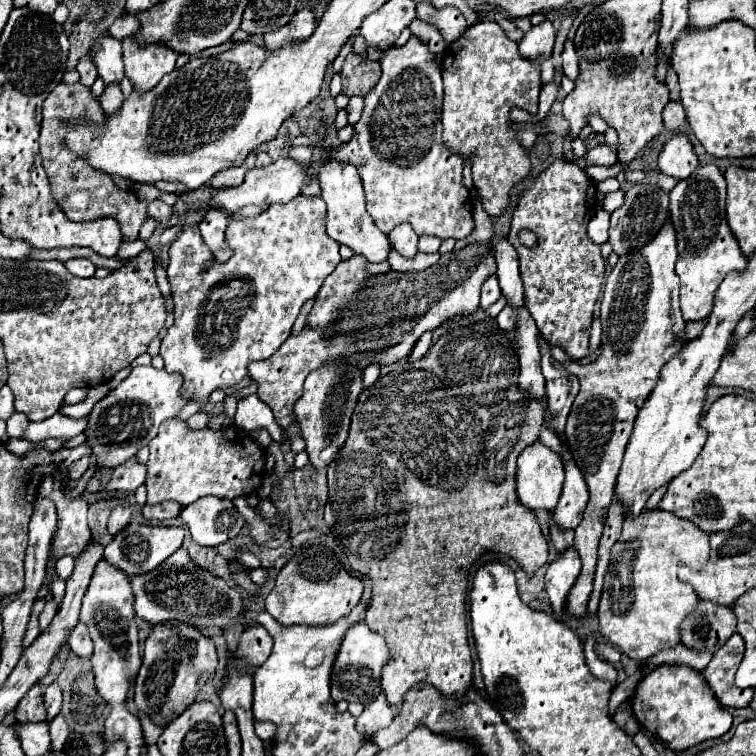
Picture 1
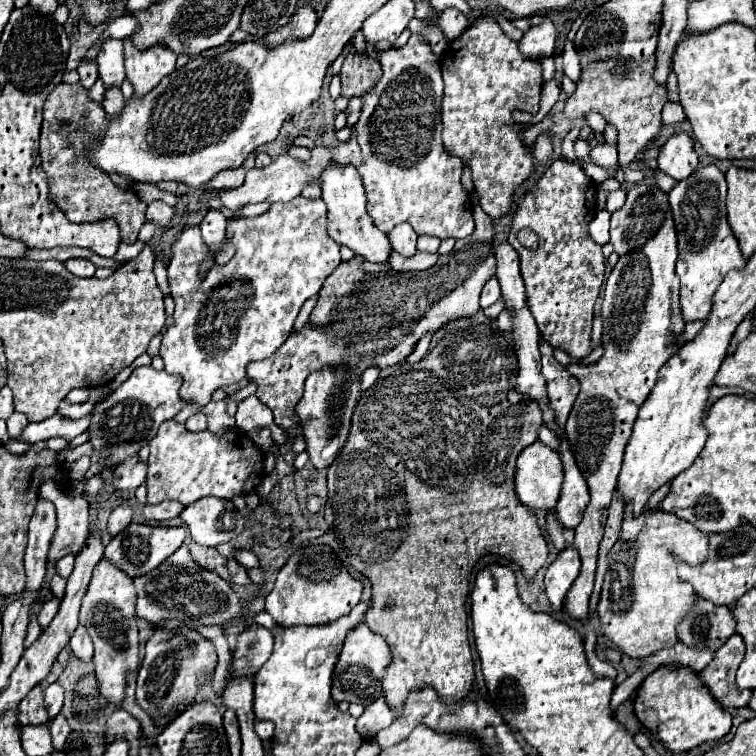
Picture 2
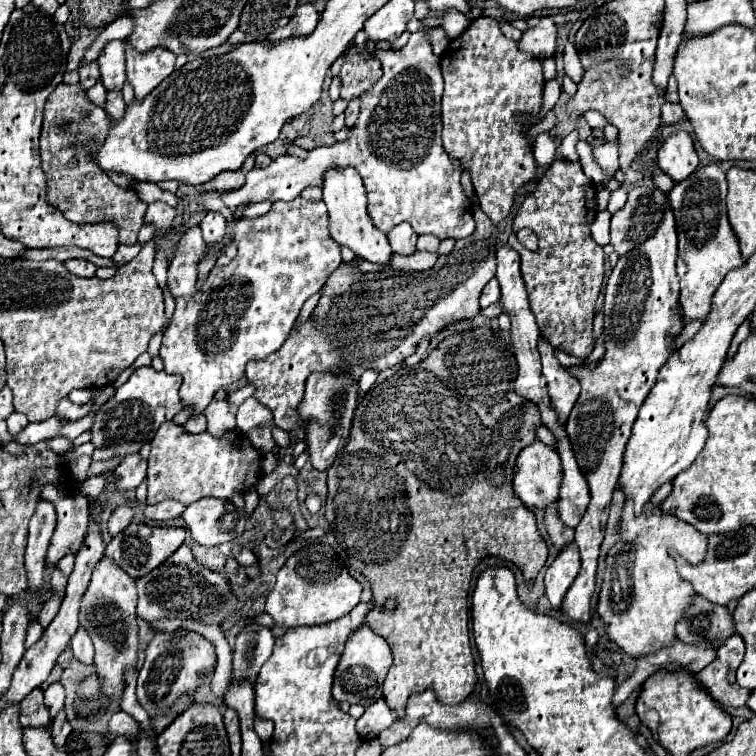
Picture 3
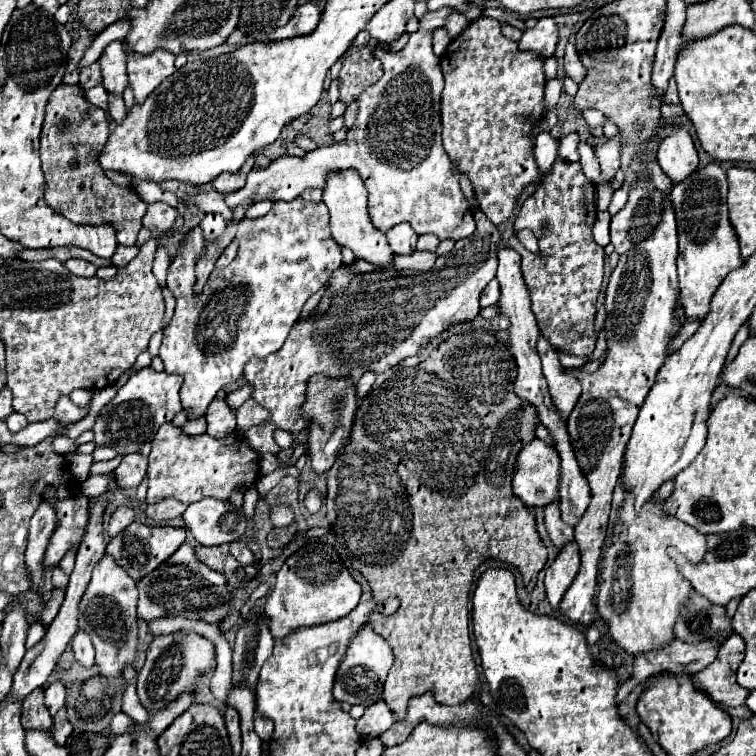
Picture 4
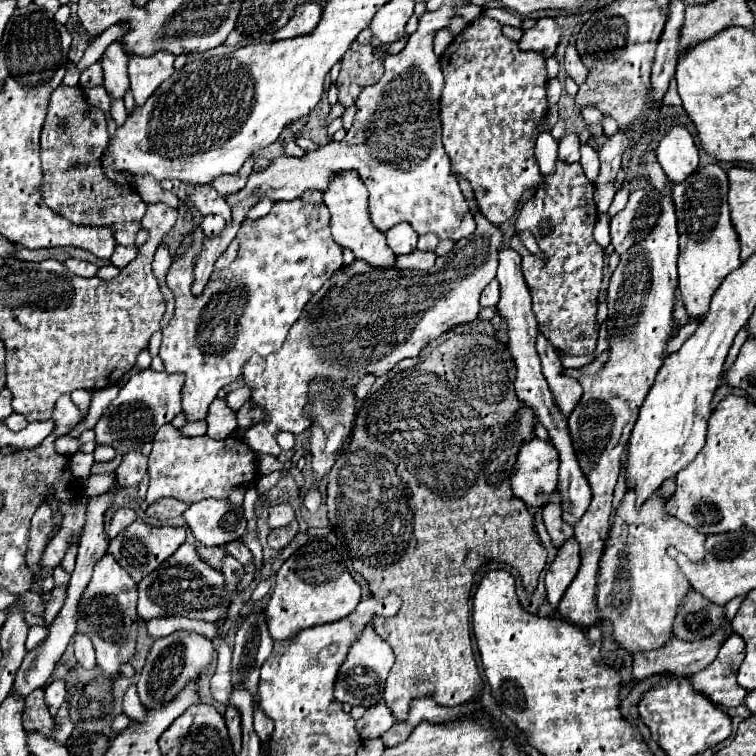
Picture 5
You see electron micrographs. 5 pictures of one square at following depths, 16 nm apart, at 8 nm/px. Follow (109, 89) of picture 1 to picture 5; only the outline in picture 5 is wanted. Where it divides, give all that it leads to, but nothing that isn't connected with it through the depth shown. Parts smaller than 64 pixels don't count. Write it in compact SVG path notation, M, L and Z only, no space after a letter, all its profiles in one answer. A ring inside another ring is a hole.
M110 96L110 116L114 118L116 124L120 124L126 118L126 108L124 108L124 100L122 98Z

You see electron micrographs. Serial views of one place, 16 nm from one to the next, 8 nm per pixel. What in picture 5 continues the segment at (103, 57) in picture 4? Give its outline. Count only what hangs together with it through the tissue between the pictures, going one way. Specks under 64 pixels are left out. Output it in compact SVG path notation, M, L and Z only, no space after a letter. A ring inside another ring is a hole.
M112 42L106 52L100 58L102 64L102 72L104 72L104 88L110 96L116 98L124 98L126 88L130 86L128 82L128 56L124 52L124 48L120 48L120 42Z

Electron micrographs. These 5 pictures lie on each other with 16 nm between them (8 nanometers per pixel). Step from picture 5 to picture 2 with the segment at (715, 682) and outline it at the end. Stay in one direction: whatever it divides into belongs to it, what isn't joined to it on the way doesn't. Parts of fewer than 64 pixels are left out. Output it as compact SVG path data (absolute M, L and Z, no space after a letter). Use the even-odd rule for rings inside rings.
M734 634L714 656L714 660L700 672L704 684L710 688L714 698L724 708L742 708L748 706L754 690L742 690L734 684L734 674L742 662L744 640L740 634Z

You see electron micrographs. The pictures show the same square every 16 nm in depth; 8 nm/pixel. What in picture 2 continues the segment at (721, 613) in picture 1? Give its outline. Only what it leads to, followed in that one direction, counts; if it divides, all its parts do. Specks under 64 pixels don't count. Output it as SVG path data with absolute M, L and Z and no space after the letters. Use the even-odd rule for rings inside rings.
M698 598L696 610L688 612L688 618L682 620L678 632L680 642L686 646L710 648L716 652L736 632L736 618L728 606L716 606Z

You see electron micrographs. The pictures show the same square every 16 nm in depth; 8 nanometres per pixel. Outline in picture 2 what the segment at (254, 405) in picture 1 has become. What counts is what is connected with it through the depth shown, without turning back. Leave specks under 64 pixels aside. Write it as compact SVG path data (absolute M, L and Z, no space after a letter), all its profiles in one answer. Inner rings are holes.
M248 396L246 400L242 400L238 404L236 428L244 430L244 432L250 432L254 428L268 428L274 442L278 442L280 446L288 442L286 432L274 422L272 410L268 406L264 406L256 396Z

